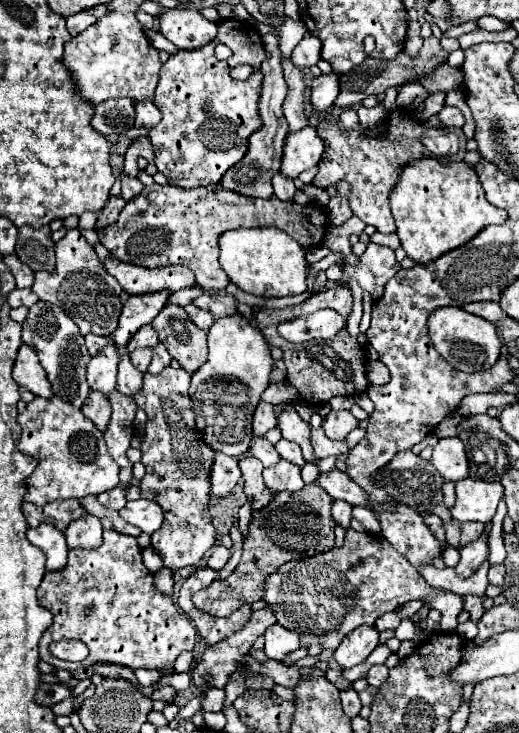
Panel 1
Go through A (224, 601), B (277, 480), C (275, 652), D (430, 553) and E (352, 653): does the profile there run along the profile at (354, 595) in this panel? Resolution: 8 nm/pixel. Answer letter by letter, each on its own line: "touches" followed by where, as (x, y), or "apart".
A: touches (286, 562)
B: apart
C: touches (290, 630)
D: touches (399, 552)
E: touches (351, 631)

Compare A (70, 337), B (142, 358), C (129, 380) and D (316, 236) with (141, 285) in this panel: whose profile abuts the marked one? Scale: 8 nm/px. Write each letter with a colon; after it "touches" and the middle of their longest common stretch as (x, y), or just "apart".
A: apart
B: apart
C: apart
D: touches (156, 267)

